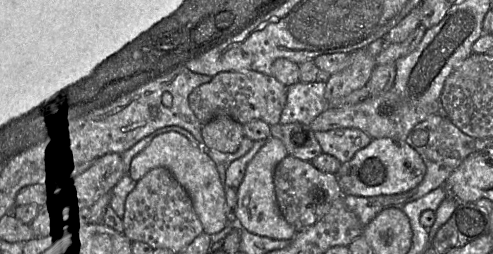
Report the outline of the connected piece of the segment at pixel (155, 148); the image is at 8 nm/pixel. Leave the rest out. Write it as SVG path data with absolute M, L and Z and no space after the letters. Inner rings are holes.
M176 132L163 133L156 136L132 160L127 175L137 182L150 170L158 167L168 169L187 192L205 233L208 235L216 234L228 225L225 214L226 187L221 182L216 165L208 154Z

